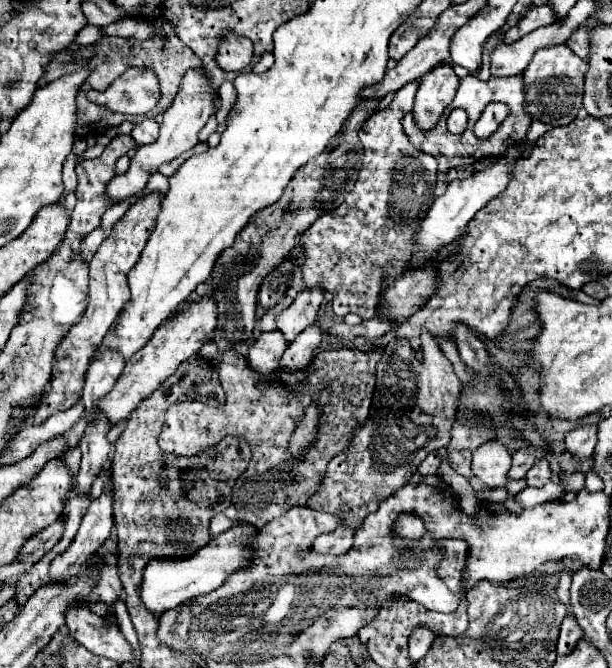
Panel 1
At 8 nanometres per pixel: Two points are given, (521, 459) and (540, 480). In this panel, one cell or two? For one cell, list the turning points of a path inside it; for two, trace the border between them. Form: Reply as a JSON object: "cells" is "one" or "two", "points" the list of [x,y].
{"cells":"two","points":[[525,478],[527,471],[531,469],[531,467],[535,464],[535,461],[538,458],[545,458]]}

